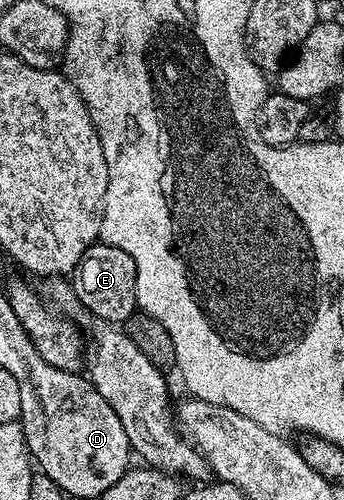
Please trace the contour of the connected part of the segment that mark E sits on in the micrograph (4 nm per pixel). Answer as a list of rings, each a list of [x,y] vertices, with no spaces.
[[[95,242],[86,249],[82,261],[76,267],[71,285],[81,308],[89,311],[89,316],[105,319],[108,323],[127,324],[131,315],[137,314],[136,306],[136,266],[134,257],[126,249],[114,249],[114,245]]]

